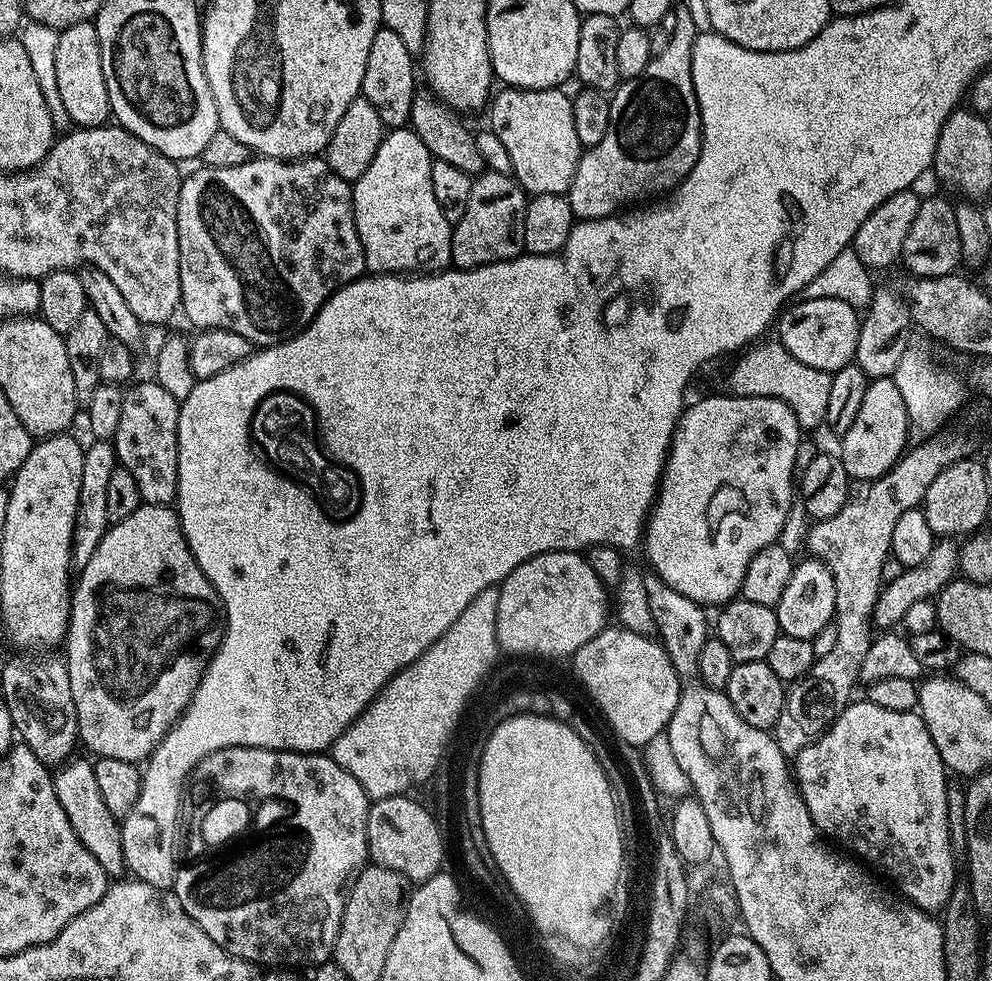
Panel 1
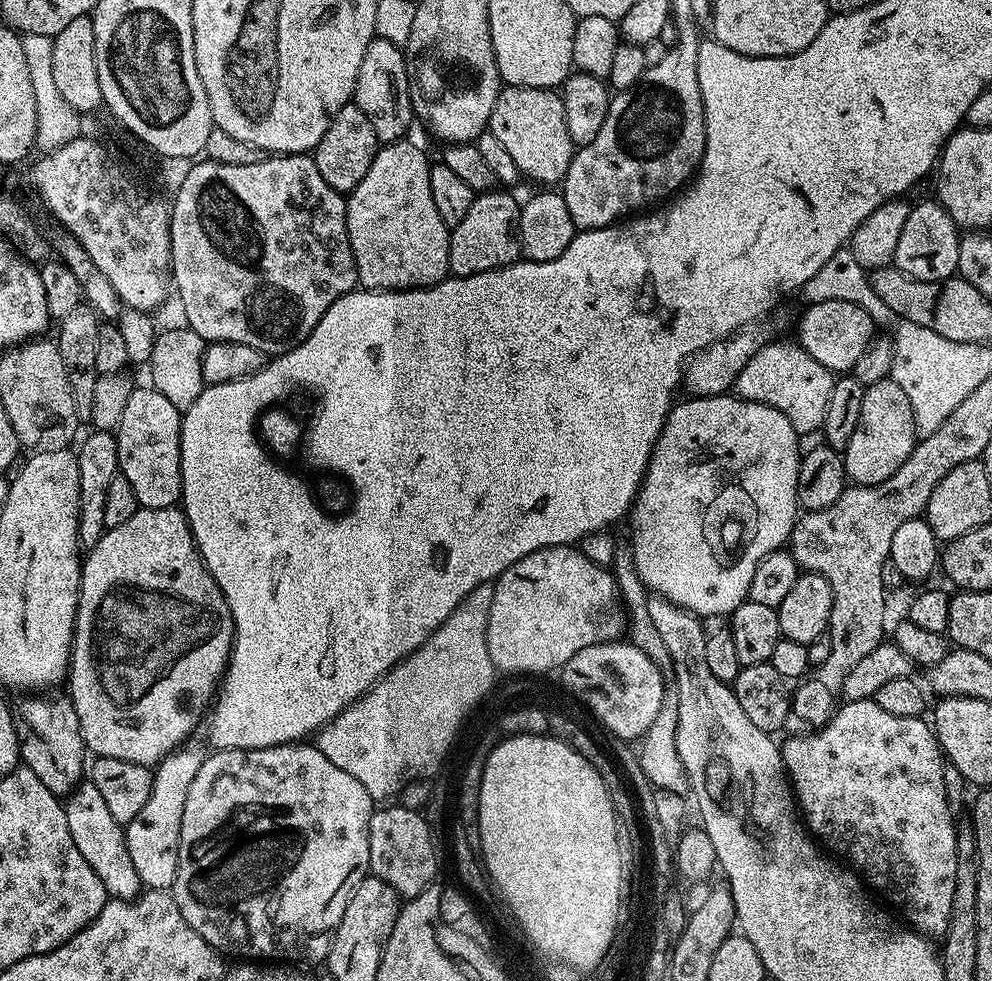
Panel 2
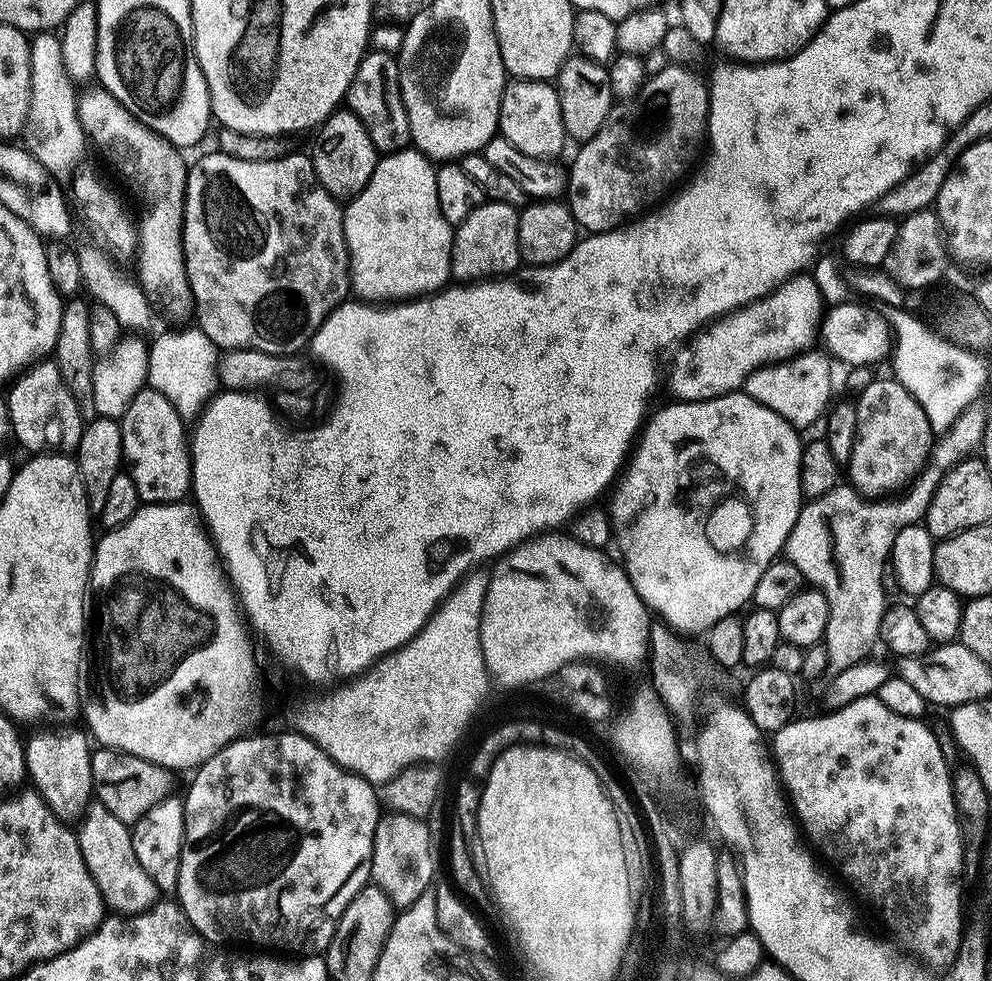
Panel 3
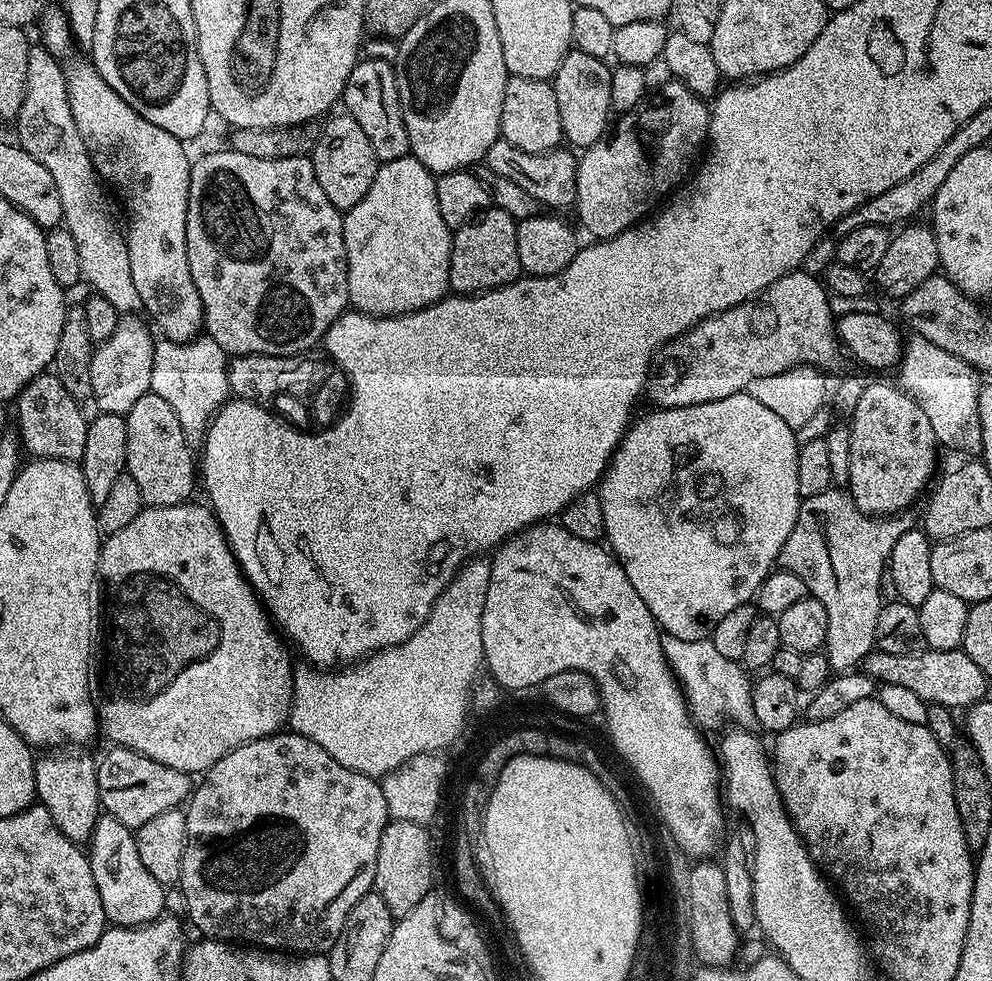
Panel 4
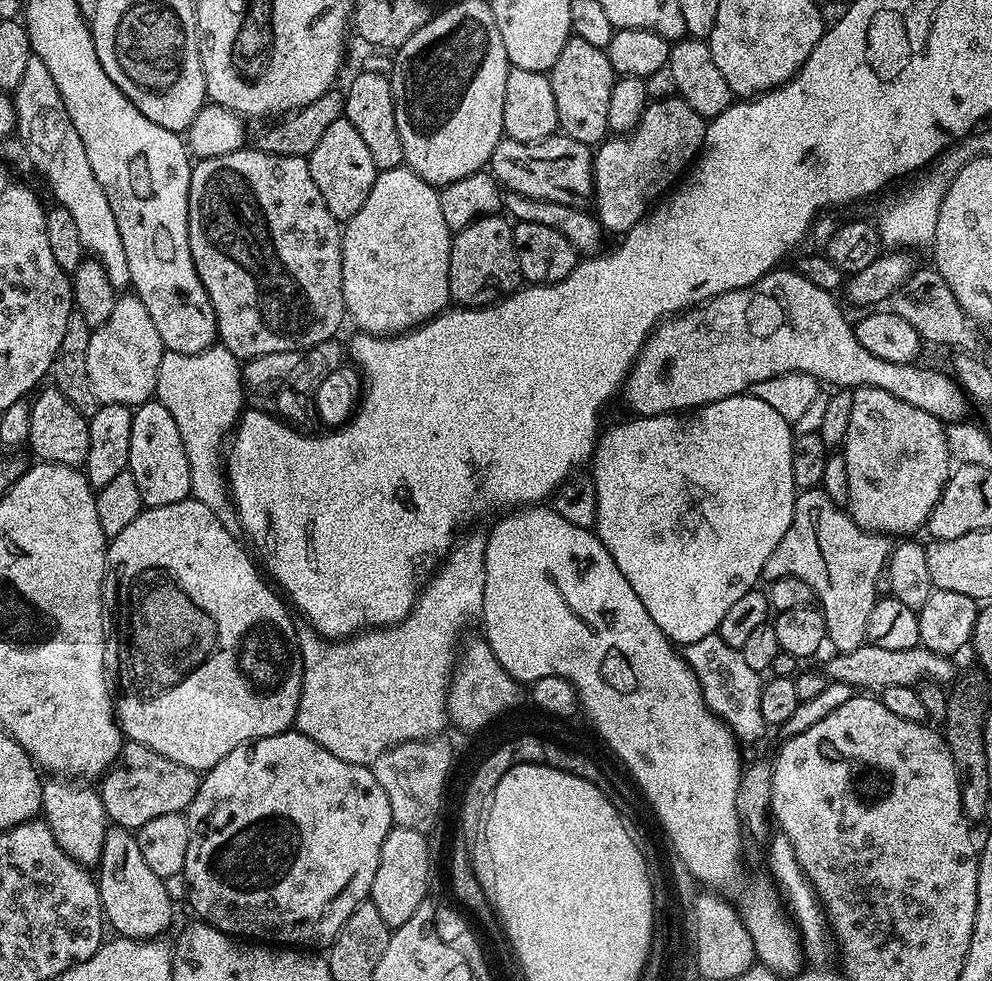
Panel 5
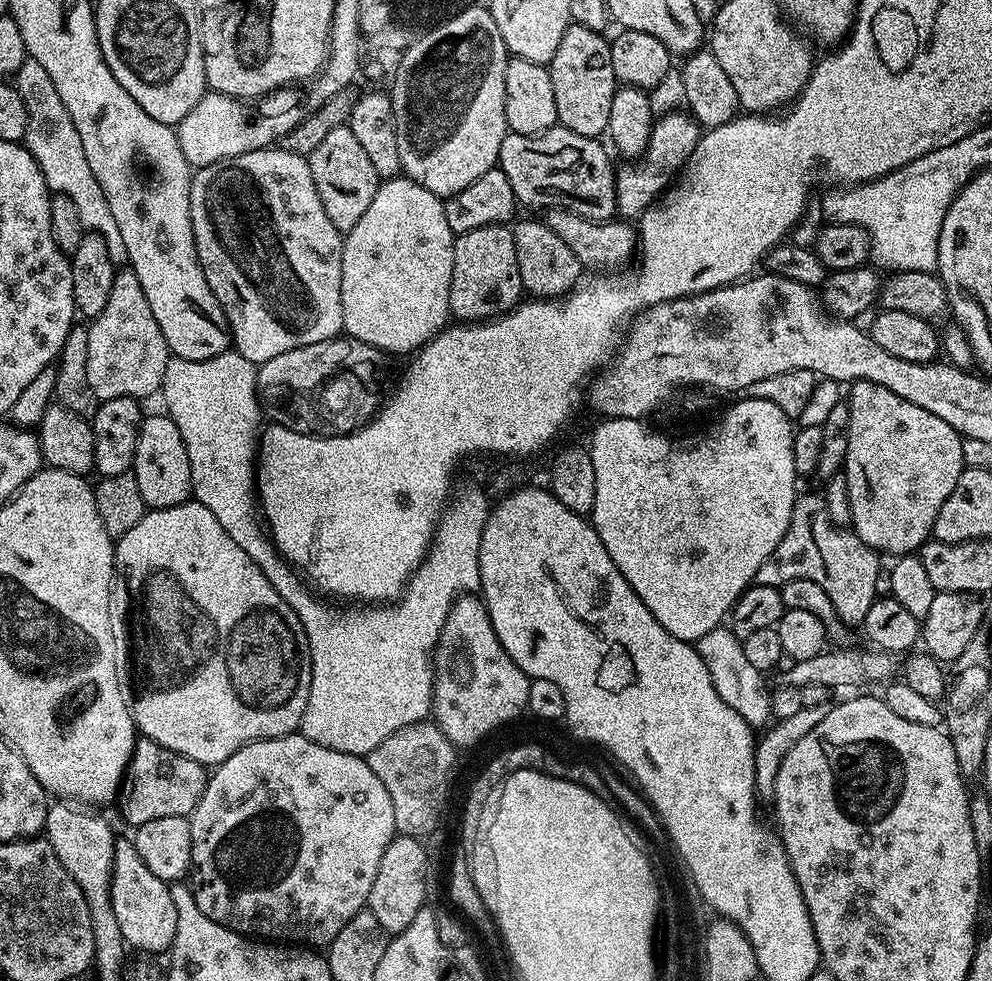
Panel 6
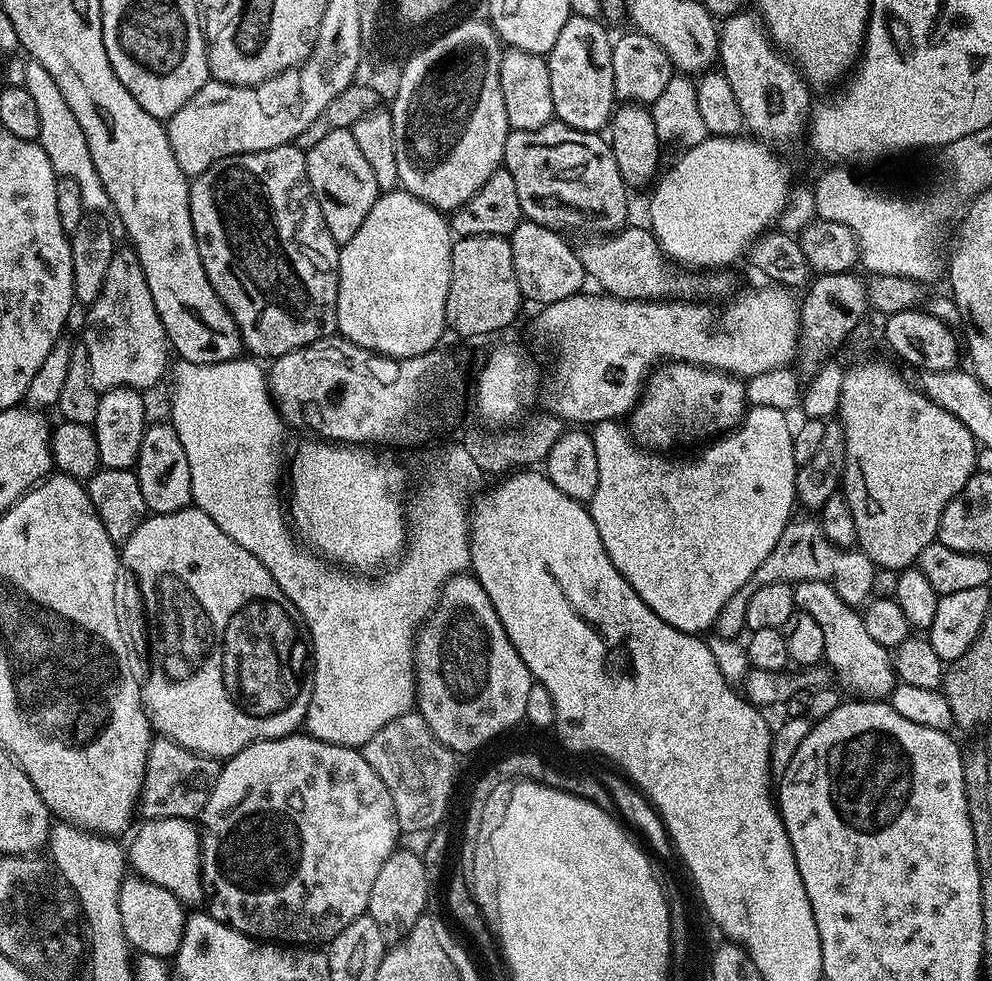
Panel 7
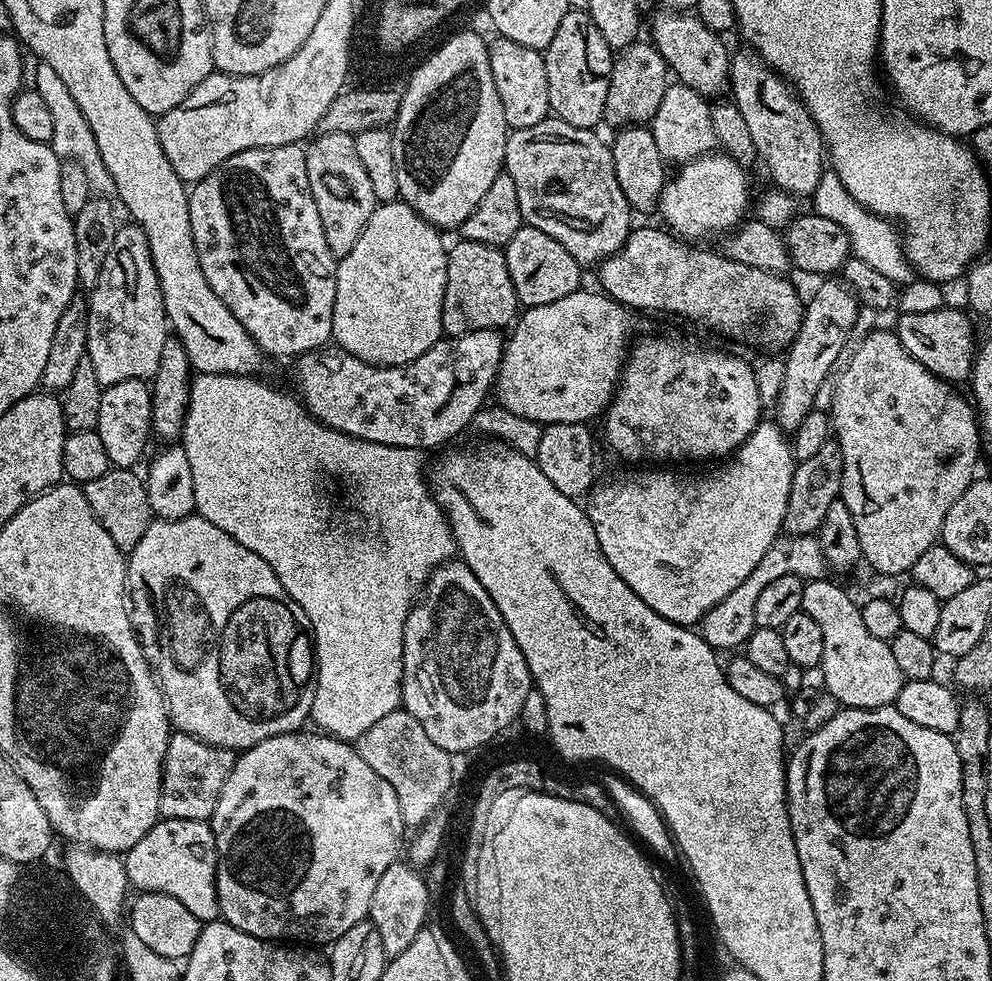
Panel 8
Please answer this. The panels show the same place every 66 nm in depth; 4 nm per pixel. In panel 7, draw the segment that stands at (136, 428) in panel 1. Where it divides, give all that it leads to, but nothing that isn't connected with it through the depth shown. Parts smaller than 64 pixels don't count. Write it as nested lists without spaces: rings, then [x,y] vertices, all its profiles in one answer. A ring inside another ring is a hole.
[[[149,423],[145,427],[134,471],[138,478],[138,486],[142,486],[142,498],[149,513],[157,516],[174,514],[192,504],[190,462],[186,462],[186,450],[182,450],[182,441],[178,439],[171,423]]]

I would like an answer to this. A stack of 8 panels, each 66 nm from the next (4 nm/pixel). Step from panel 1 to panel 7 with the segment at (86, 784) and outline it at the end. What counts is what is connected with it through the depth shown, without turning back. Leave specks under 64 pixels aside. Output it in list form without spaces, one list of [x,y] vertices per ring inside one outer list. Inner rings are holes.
[[[125,875],[118,894],[118,910],[122,910],[122,930],[126,930],[129,945],[137,953],[175,957],[178,946],[182,946],[186,908],[177,896],[170,894],[170,890],[138,875]]]

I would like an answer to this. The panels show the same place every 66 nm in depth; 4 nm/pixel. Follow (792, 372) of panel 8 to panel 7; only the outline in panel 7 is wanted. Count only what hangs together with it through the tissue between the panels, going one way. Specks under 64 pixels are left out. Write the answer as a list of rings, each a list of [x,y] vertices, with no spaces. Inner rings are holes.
[[[855,271],[851,272],[826,272],[817,275],[809,283],[806,291],[800,300],[800,346],[798,349],[798,365],[801,373],[812,374],[833,354],[832,351],[840,343],[847,341],[851,332],[864,317],[868,315],[868,285],[863,275],[856,276]]]

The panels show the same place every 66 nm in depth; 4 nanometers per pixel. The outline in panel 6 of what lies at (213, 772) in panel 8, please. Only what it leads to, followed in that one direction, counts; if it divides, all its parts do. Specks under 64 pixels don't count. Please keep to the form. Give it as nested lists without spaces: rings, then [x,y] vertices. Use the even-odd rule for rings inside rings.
[[[147,738],[137,739],[132,761],[128,763],[124,805],[120,812],[131,826],[154,822],[158,818],[191,817],[194,806],[198,806],[206,790],[209,775],[209,769],[194,762],[194,758],[166,750],[166,746]]]

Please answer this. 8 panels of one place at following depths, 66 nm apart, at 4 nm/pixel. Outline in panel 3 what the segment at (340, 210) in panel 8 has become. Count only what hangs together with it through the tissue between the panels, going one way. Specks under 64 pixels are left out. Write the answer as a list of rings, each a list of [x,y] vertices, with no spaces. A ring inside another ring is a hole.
[[[337,110],[320,125],[315,136],[316,145],[310,151],[310,159],[321,186],[337,198],[356,196],[370,182],[378,159],[376,146],[364,123],[350,110]]]

